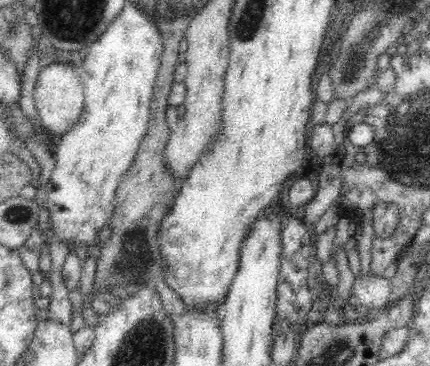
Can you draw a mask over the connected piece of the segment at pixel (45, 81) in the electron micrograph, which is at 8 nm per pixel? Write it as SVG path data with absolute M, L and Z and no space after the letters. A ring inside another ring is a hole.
M53 62L51 65L43 63L39 69L33 98L41 118L41 126L56 140L79 119L84 108L83 82L79 77L79 70L60 62Z

